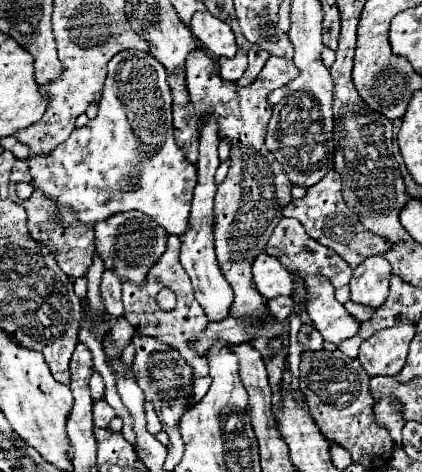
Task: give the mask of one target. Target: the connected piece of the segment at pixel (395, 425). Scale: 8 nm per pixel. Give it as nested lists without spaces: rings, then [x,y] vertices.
[[[392,398],[378,400],[374,404],[374,416],[376,416],[378,424],[384,424],[384,428],[388,428],[390,436],[394,438],[394,444],[402,446],[402,426],[404,426],[404,420],[400,416],[398,402],[392,400]]]

